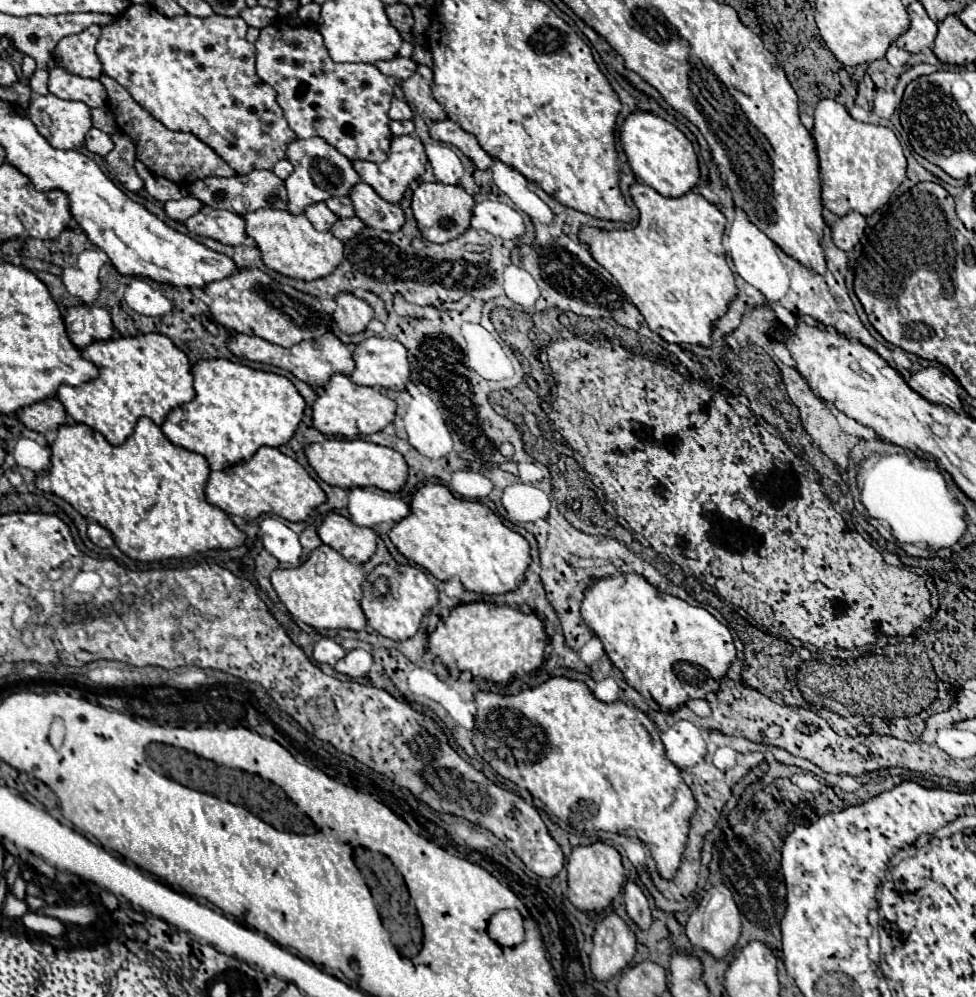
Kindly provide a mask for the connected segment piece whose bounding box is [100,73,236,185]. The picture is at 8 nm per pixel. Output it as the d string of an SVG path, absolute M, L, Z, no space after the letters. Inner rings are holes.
M102 73L100 83L108 91L108 107L114 113L118 127L124 129L132 137L138 159L146 165L146 169L152 175L164 177L176 185L192 185L194 181L206 179L206 177L234 177L236 175L236 171L224 159L220 159L214 149L210 149L206 143L202 143L192 133L166 129L144 107L140 107L118 81L114 81L112 77Z

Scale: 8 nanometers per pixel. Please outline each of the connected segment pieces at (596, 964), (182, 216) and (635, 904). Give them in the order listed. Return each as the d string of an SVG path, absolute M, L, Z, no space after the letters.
M608 911L606 917L598 921L592 941L590 971L598 981L608 981L618 975L636 953L634 933L614 911Z
M186 195L186 197L178 199L178 201L166 201L164 203L166 215L170 219L178 221L178 223L184 223L188 217L192 217L196 211L200 211L200 207L202 207L202 203L192 195Z
M628 881L624 887L624 903L626 903L626 913L628 917L640 927L640 929L648 929L652 925L652 917L650 917L650 907L648 901L644 897L644 893L640 891L640 887L634 881Z

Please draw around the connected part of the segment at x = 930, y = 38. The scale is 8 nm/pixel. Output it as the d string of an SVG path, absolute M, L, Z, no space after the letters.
M912 1L906 9L910 15L910 29L896 39L896 45L900 49L906 49L908 53L920 53L926 47L932 47L936 33L938 33L938 27L926 15L920 1Z

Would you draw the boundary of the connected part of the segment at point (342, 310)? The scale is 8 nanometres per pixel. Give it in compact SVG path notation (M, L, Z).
M342 293L336 297L336 311L334 311L334 321L336 325L340 327L340 331L344 331L346 335L356 335L356 333L362 333L368 323L374 319L374 309L354 297L352 293Z

